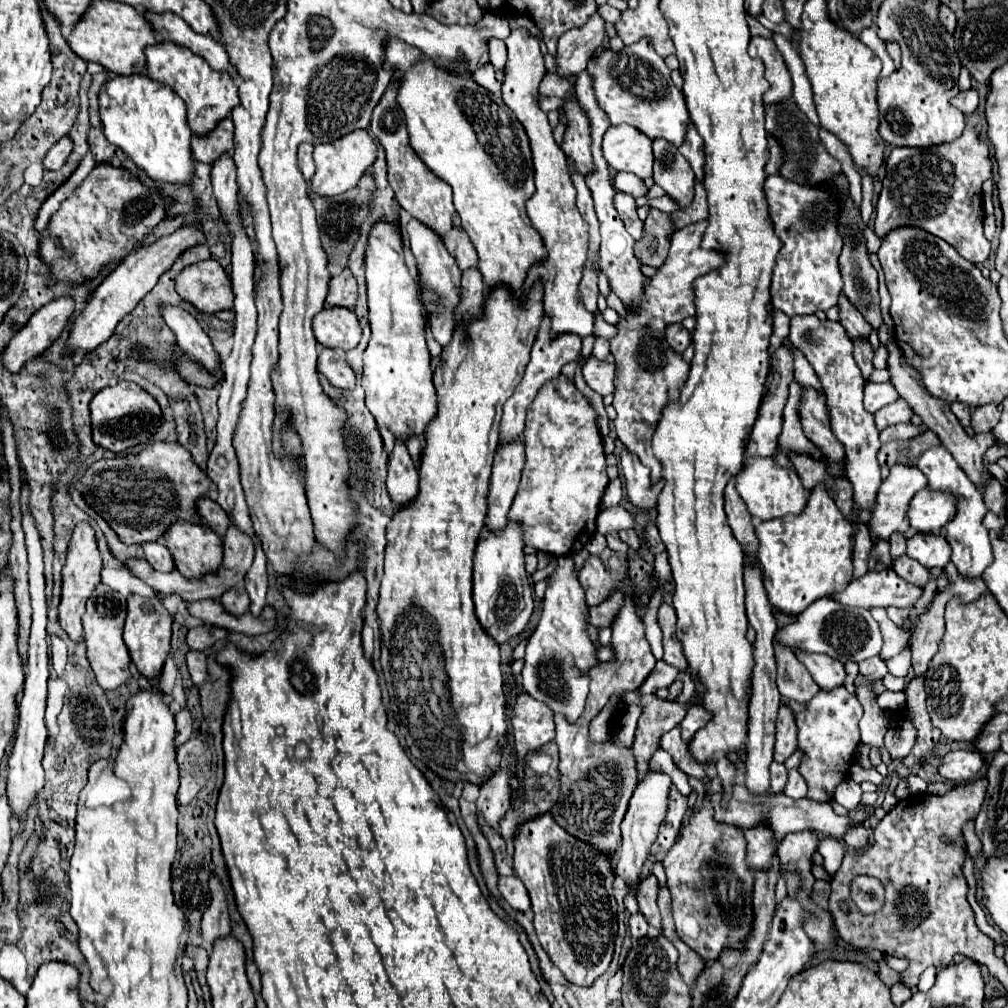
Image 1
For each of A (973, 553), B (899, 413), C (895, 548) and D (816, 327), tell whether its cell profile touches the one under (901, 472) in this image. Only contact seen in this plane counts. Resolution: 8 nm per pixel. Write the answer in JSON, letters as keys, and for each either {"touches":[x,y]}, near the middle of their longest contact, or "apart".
{"A":{"touches":[922,473]},"B":"apart","C":{"touches":[896,532]},"D":{"touches":[876,494]}}

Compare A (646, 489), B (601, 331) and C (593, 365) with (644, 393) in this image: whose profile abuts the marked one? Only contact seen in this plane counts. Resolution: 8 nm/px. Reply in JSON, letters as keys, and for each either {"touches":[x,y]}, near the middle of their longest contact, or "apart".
{"A":{"touches":[643,464]},"B":{"touches":[615,333]},"C":{"touches":[614,385]}}

